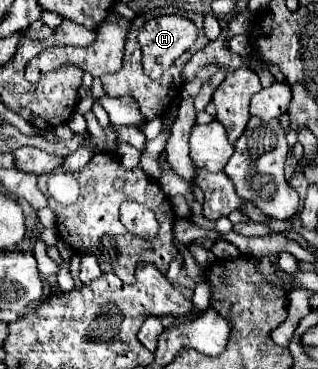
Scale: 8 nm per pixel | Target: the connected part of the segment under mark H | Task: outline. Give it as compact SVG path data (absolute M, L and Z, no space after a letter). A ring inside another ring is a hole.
M158 16L148 20L138 34L144 72L150 78L160 78L160 74L194 44L196 36L196 26L182 16Z

